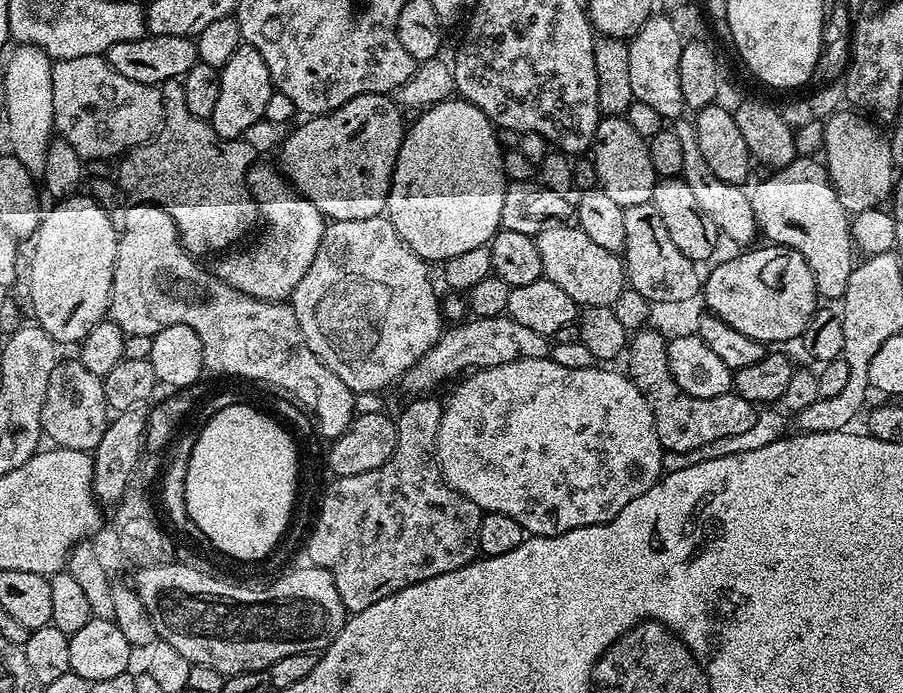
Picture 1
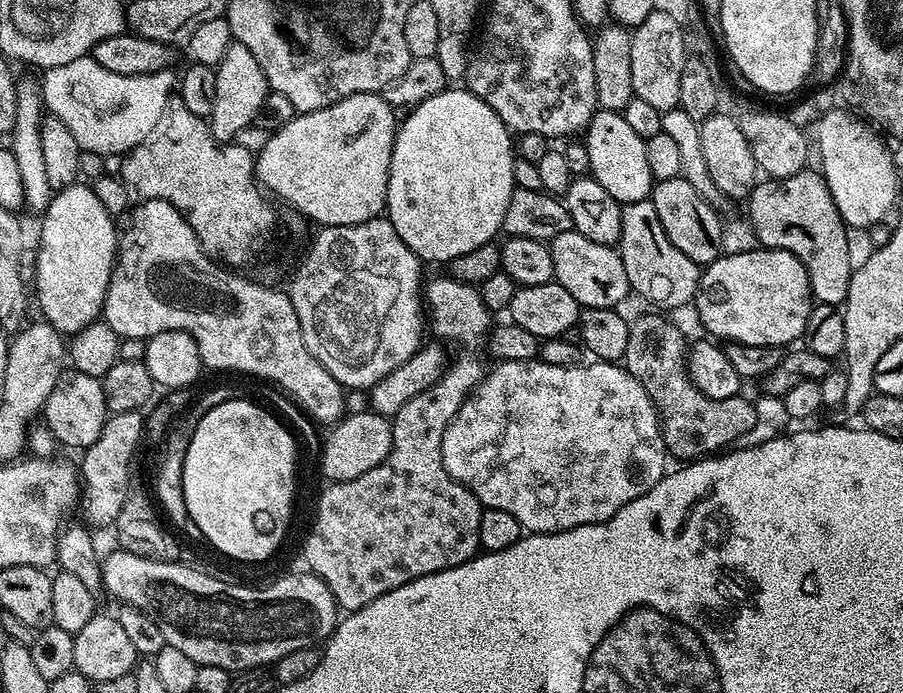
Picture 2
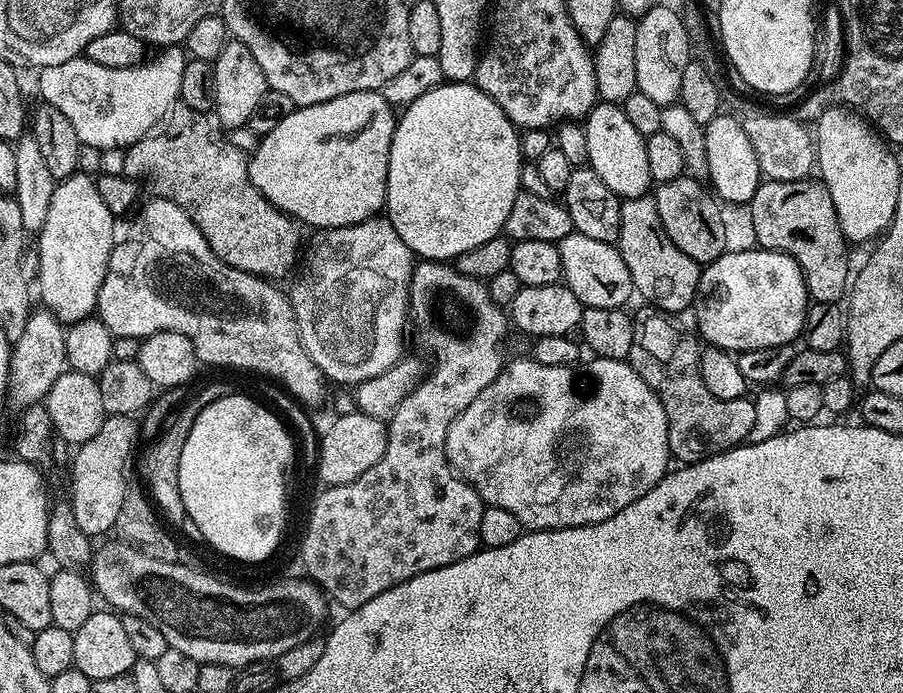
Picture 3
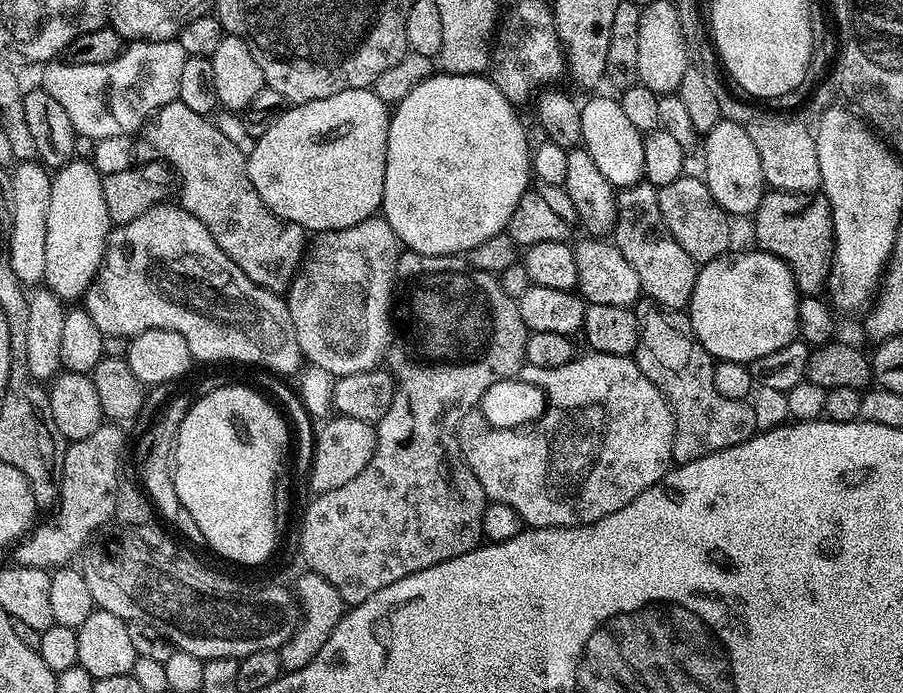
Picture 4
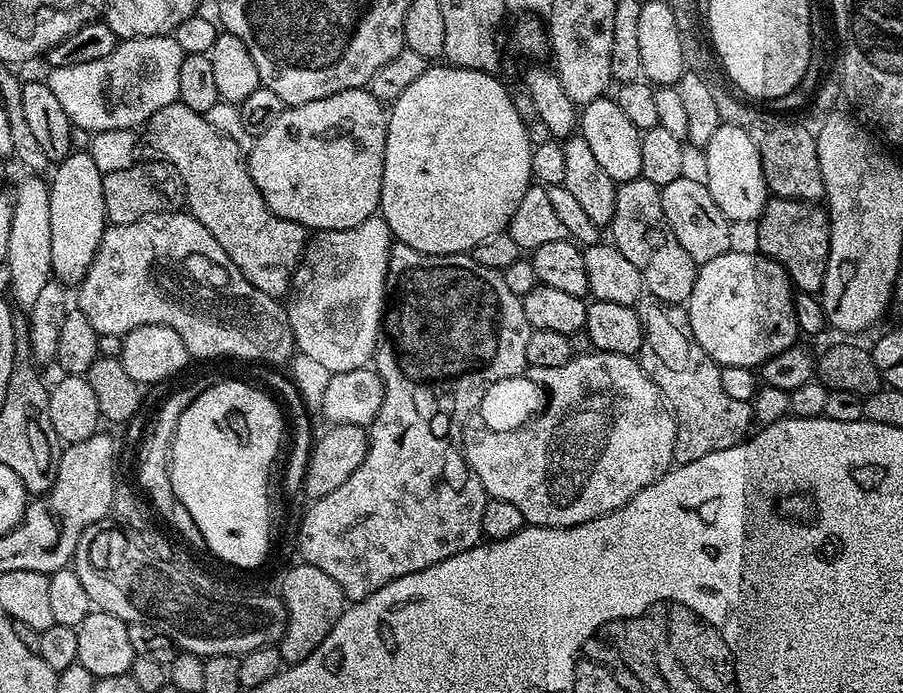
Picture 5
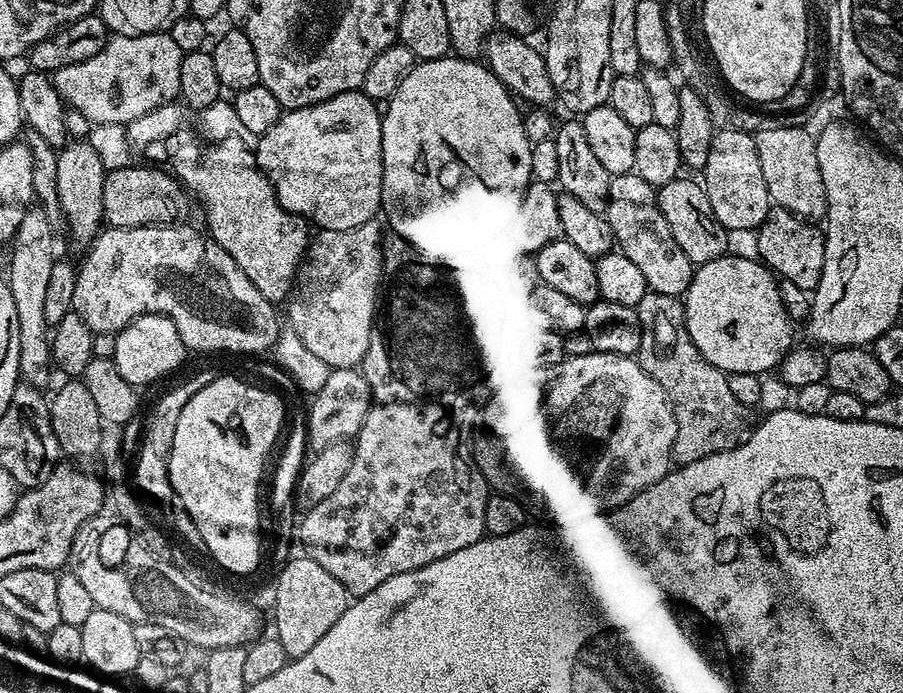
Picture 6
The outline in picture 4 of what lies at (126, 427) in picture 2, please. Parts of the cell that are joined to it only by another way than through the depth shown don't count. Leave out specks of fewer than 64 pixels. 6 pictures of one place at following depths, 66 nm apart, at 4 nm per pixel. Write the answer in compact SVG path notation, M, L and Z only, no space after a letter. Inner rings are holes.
M102 422L94 434L86 434L86 438L73 440L65 447L60 495L55 509L56 521L44 524L40 529L37 527L31 535L15 545L16 564L45 570L67 565L75 561L72 559L76 555L76 559L81 555L85 545L99 533L96 531L107 520L113 519L116 491L122 475L120 455L124 452L124 431L121 425Z

